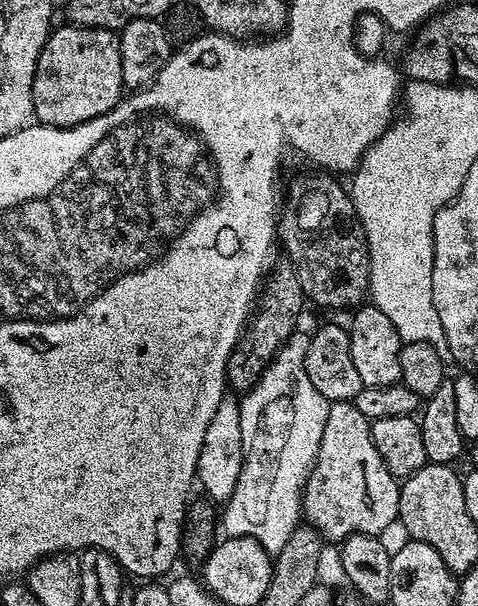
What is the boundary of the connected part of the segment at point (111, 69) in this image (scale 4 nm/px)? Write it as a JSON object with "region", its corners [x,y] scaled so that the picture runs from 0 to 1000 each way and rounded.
{"region":[[[115,45],[96,64],[67,135],[71,191],[98,211],[184,201],[241,178],[259,158],[245,58],[226,46],[136,45]]]}

